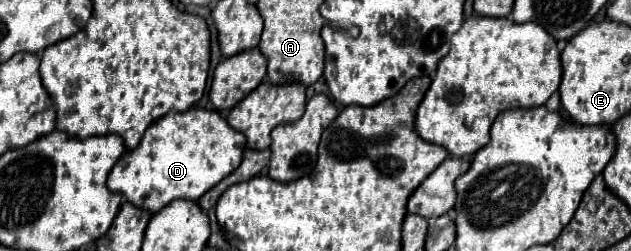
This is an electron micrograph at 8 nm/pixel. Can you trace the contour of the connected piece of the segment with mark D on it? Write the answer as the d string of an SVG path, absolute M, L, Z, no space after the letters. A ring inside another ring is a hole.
M192 107L182 113L168 113L148 127L136 149L118 159L108 175L108 189L150 213L158 213L174 199L198 201L240 165L244 147L246 137L234 131L214 109Z

